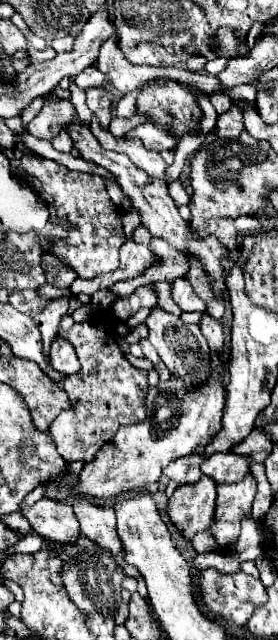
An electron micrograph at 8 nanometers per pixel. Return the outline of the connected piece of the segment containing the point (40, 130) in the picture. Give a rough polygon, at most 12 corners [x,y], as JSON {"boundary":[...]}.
{"boundary":[[68,98],[42,106],[28,124],[36,138],[50,140],[76,118]]}

